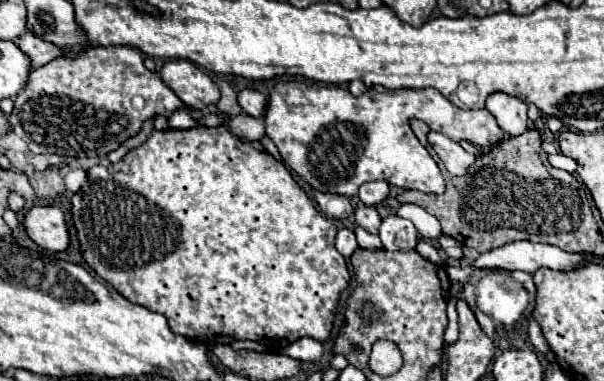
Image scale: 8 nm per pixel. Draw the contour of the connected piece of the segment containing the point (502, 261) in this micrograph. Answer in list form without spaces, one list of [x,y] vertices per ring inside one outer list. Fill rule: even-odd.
[[[514,241],[504,247],[492,249],[484,255],[480,255],[474,261],[474,267],[486,267],[486,269],[506,269],[506,271],[526,271],[534,273],[540,267],[550,269],[576,269],[586,255],[580,253],[566,253],[560,247],[554,245],[542,245],[532,241]]]

